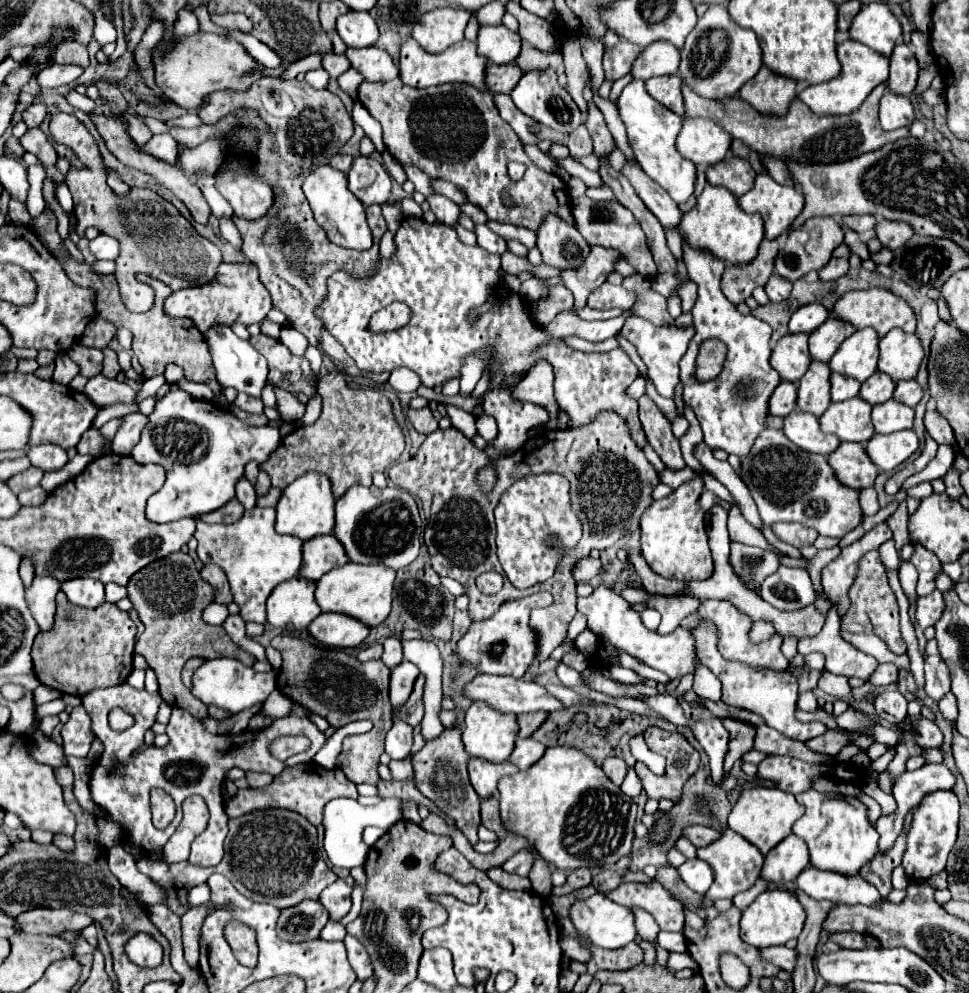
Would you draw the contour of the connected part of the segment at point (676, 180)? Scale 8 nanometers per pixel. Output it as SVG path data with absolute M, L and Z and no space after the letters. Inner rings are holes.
M634 79L624 87L624 91L620 93L616 101L616 107L618 107L620 119L626 125L626 133L628 133L628 141L634 151L634 157L644 169L644 173L648 173L676 203L688 201L688 197L694 193L696 165L684 159L674 147L676 135L680 133L680 127L682 127L682 119L676 113L672 113L668 107L652 99L642 79Z

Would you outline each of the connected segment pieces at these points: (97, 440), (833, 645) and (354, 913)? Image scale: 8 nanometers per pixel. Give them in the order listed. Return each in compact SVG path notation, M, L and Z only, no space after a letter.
M90 427L90 429L82 435L76 451L78 451L78 455L92 455L92 457L96 457L96 455L100 455L102 445L104 445L102 435L98 433L98 429Z
M837 607L830 609L826 623L816 637L798 641L798 653L808 655L812 651L820 651L826 657L826 669L830 673L846 677L860 677L866 681L870 673L878 667L878 661L872 655L862 653L852 643L842 639Z
M354 885L354 893L352 893L352 909L350 909L350 913L342 919L344 926L348 925L352 919L358 917L358 913L360 913L360 903L362 903L362 895L364 895L364 887Z

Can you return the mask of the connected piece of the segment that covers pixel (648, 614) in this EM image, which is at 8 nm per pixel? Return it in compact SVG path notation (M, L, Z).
M644 609L640 615L642 615L642 621L648 629L656 629L660 625L660 613L656 609Z

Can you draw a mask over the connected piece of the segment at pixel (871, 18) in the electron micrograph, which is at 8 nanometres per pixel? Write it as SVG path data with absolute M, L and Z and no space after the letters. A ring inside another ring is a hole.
M874 1L864 7L860 15L856 15L848 33L850 39L868 45L884 57L890 57L896 39L902 35L902 27L884 3Z

